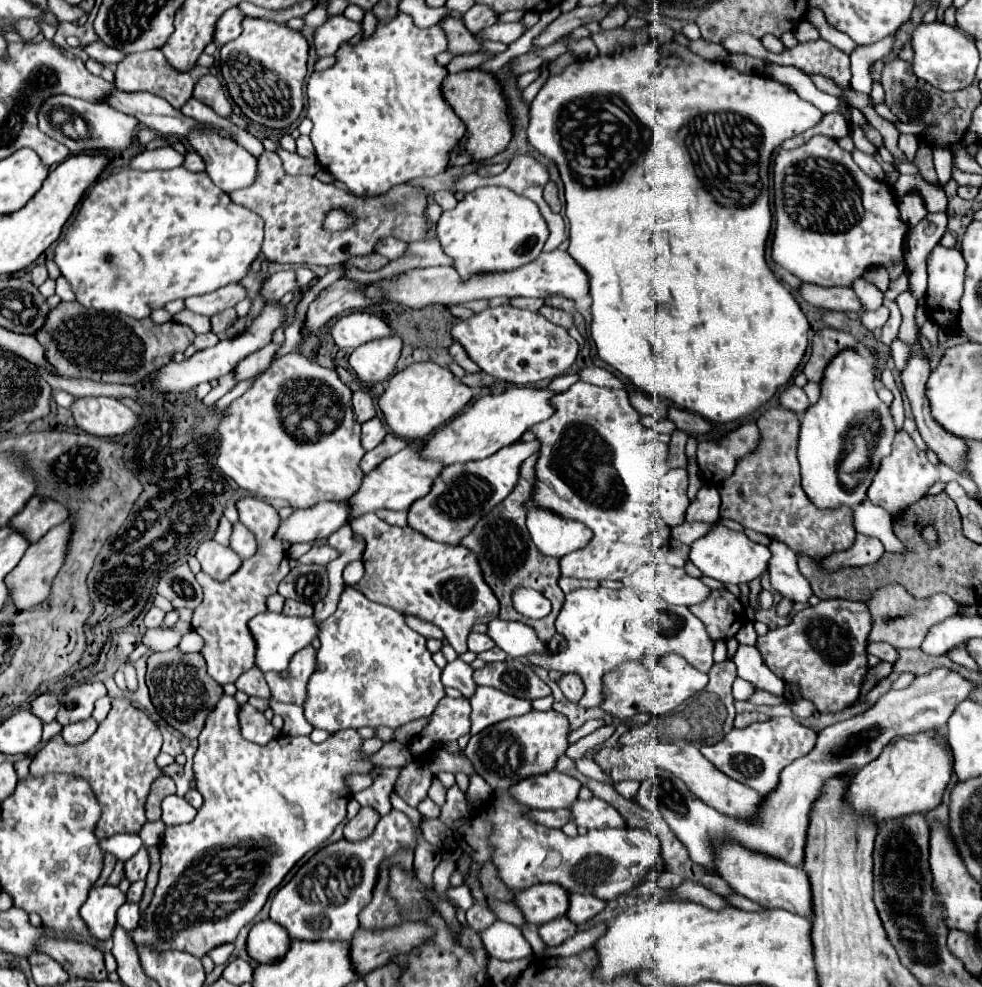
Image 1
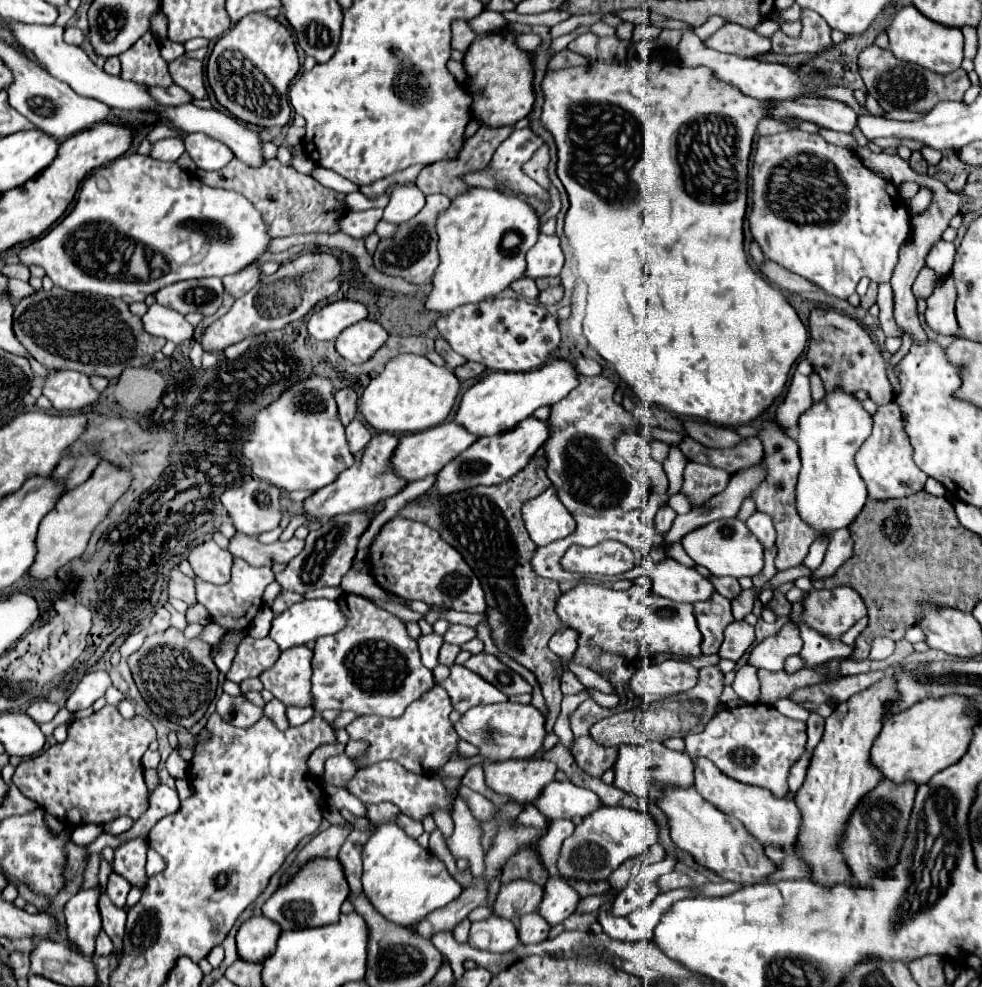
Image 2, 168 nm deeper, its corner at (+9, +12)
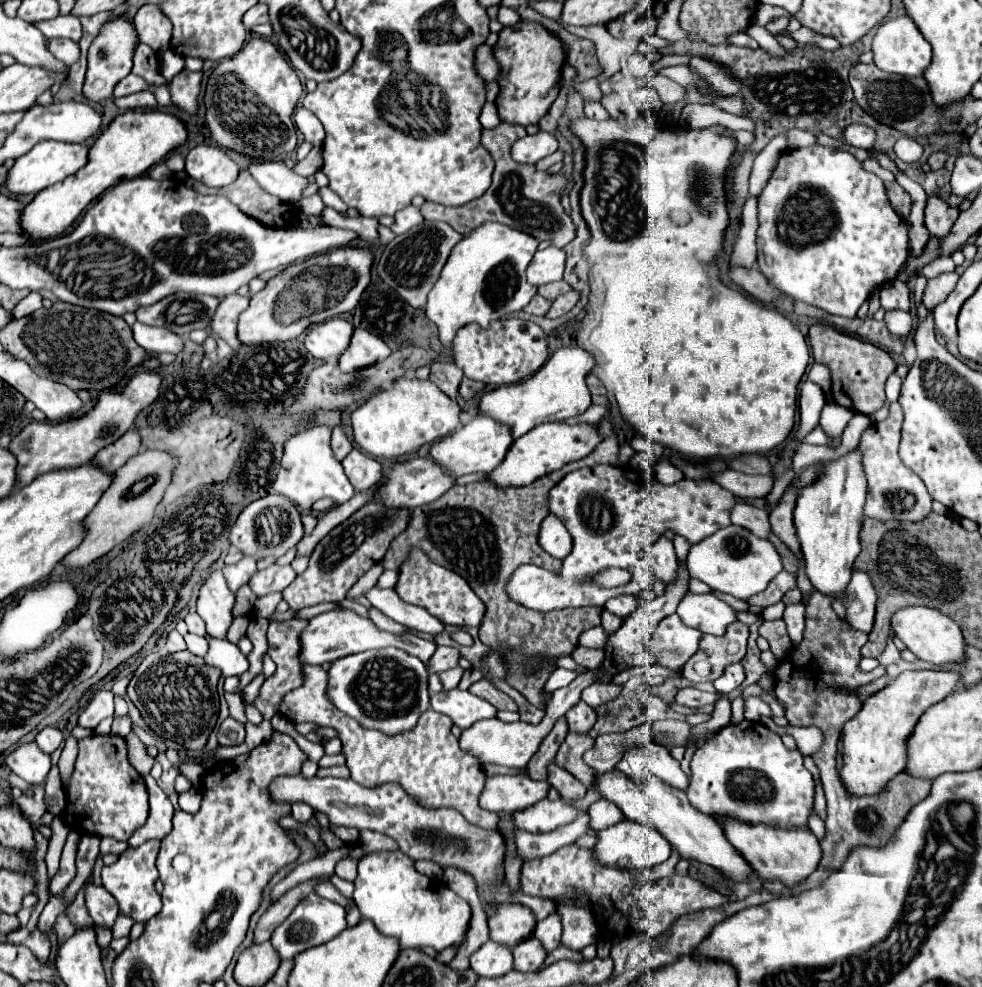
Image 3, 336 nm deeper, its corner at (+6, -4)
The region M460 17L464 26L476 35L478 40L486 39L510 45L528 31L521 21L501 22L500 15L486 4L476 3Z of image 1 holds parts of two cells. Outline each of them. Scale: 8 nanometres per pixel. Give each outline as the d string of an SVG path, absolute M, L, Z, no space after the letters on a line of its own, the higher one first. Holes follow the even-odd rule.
M477 3L460 17L464 26L474 35L482 32L483 29L489 26L498 24L498 21L500 21L500 15L493 8L486 6L486 4Z
M498 21L498 24L483 29L482 32L476 34L478 40L486 39L510 45L515 43L519 38L523 37L528 31L525 24L521 21L505 23Z

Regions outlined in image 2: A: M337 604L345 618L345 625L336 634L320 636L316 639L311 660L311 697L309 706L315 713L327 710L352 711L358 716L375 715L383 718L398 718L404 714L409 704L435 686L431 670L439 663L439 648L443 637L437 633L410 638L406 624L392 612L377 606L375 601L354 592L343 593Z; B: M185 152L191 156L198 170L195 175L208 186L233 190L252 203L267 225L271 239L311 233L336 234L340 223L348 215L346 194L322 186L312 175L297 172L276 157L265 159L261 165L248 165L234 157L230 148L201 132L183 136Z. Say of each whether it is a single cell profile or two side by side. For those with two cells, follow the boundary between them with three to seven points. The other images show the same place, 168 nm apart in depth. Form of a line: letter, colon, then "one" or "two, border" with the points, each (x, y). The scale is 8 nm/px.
A: two, border (417, 640), (420, 660), (430, 671)
B: two, border (235, 157), (220, 169), (211, 171), (198, 169)

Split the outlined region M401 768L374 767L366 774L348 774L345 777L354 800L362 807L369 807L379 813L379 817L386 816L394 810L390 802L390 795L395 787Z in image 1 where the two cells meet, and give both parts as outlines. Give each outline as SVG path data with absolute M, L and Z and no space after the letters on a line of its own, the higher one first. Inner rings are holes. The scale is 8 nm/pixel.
M374 767L369 775L373 782L368 789L357 792L353 795L362 807L369 807L379 813L379 817L386 816L394 810L390 802L390 795L395 787L401 768Z
M369 773L366 774L348 774L345 777L345 783L347 783L349 789L351 790L352 795L366 790L371 786L373 779L371 779Z

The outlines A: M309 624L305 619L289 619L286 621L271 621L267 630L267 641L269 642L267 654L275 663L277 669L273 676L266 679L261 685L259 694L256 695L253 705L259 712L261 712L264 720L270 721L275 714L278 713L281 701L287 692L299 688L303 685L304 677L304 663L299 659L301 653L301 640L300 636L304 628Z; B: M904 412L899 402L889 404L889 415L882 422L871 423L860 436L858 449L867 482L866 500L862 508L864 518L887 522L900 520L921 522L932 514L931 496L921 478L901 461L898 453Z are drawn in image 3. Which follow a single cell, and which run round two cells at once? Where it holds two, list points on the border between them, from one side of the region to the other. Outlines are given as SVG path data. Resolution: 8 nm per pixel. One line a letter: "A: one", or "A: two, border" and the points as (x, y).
A: one
B: one

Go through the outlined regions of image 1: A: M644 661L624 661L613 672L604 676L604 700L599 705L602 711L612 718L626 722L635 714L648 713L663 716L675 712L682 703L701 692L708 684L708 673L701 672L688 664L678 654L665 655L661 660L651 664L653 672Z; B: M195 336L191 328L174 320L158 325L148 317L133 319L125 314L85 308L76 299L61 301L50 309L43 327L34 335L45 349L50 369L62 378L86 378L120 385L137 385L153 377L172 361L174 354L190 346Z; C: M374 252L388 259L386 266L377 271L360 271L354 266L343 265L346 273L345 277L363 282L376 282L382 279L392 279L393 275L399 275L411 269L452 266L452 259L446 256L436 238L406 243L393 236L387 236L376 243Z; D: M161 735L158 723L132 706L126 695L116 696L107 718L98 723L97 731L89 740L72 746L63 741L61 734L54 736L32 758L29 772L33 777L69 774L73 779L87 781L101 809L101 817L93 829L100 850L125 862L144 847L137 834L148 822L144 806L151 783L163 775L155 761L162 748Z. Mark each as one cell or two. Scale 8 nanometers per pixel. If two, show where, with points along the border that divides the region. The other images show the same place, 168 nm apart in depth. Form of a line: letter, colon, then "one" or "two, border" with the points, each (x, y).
A: one
B: one
C: two, border (408, 243), (403, 254), (398, 258), (388, 260)
D: two, border (136, 834), (122, 833), (98, 839)

